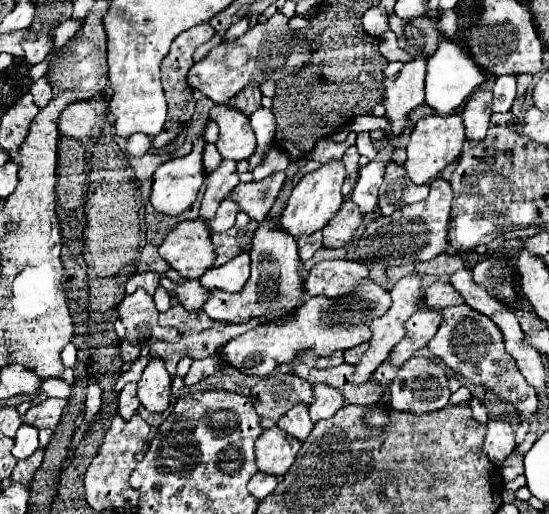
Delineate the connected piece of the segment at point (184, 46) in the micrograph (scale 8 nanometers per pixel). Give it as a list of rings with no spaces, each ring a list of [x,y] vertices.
[[[200,23],[200,25],[192,27],[192,29],[182,31],[182,33],[172,41],[172,47],[170,47],[168,55],[164,57],[162,67],[160,67],[160,71],[162,71],[162,87],[164,87],[166,101],[168,101],[168,117],[166,117],[164,129],[162,129],[156,137],[152,137],[152,145],[154,145],[154,147],[164,147],[164,145],[168,145],[168,143],[180,133],[182,125],[192,117],[194,105],[196,105],[196,95],[194,95],[194,91],[192,91],[192,89],[188,87],[188,83],[186,83],[186,73],[188,73],[188,69],[194,65],[192,55],[194,55],[194,51],[196,51],[196,47],[202,45],[202,43],[206,43],[206,41],[210,41],[214,33],[216,33],[216,31],[214,31],[214,27],[212,27],[210,23]]]

